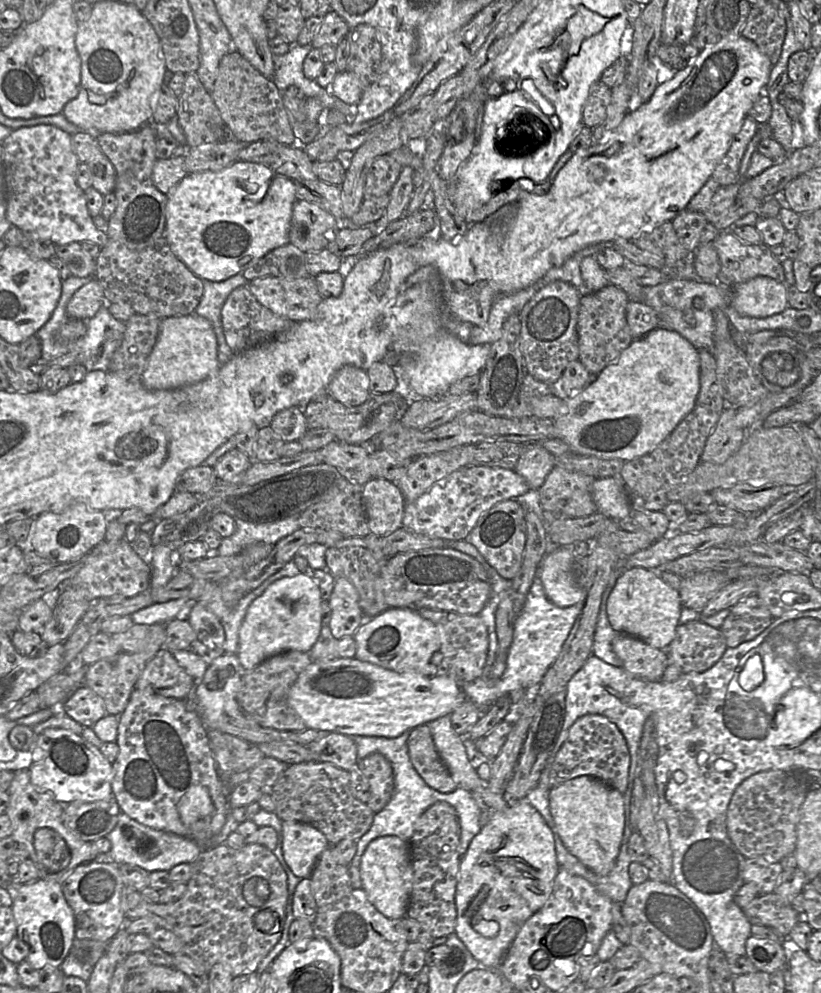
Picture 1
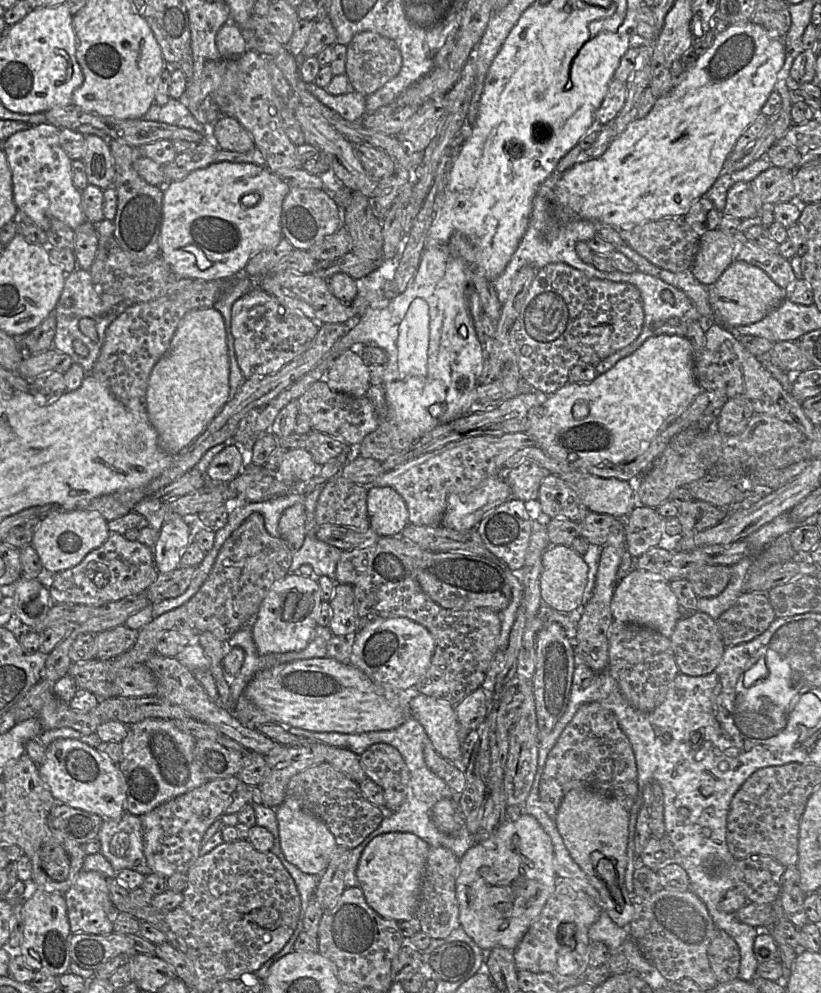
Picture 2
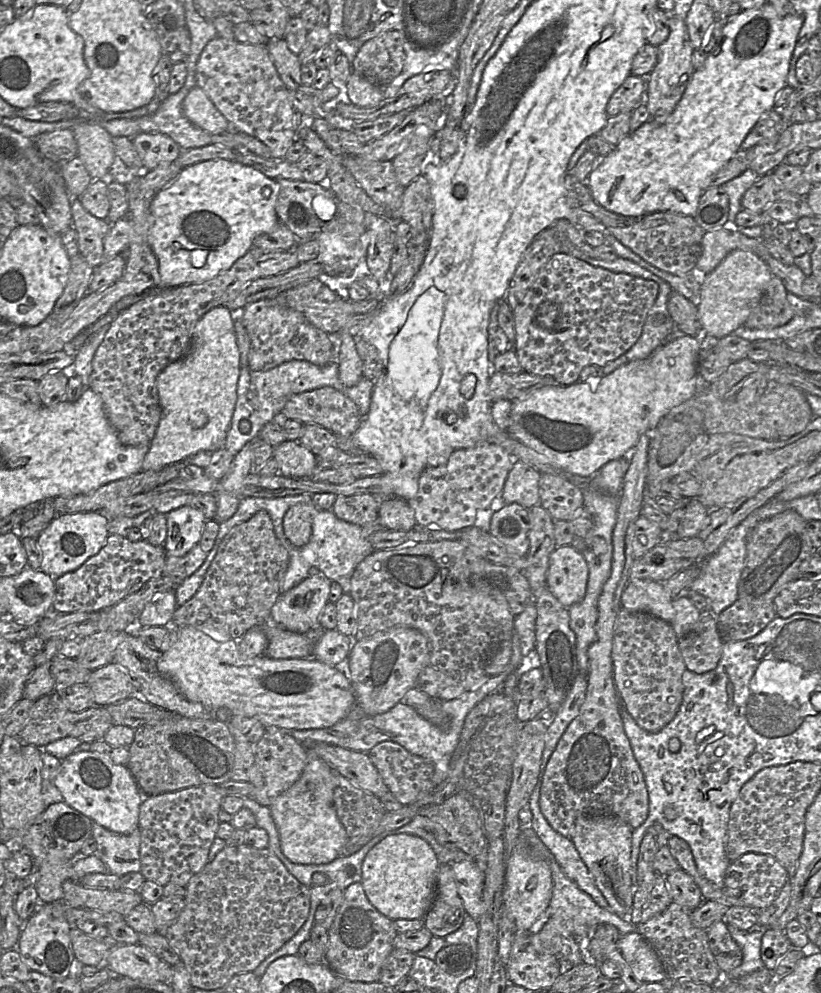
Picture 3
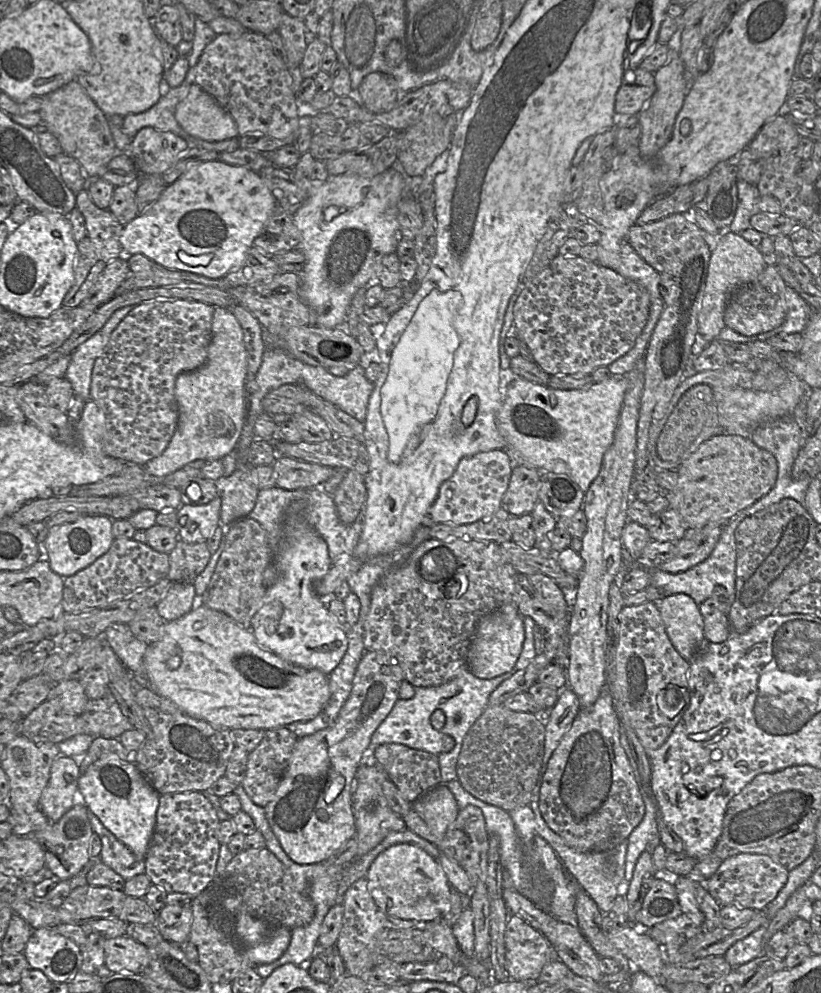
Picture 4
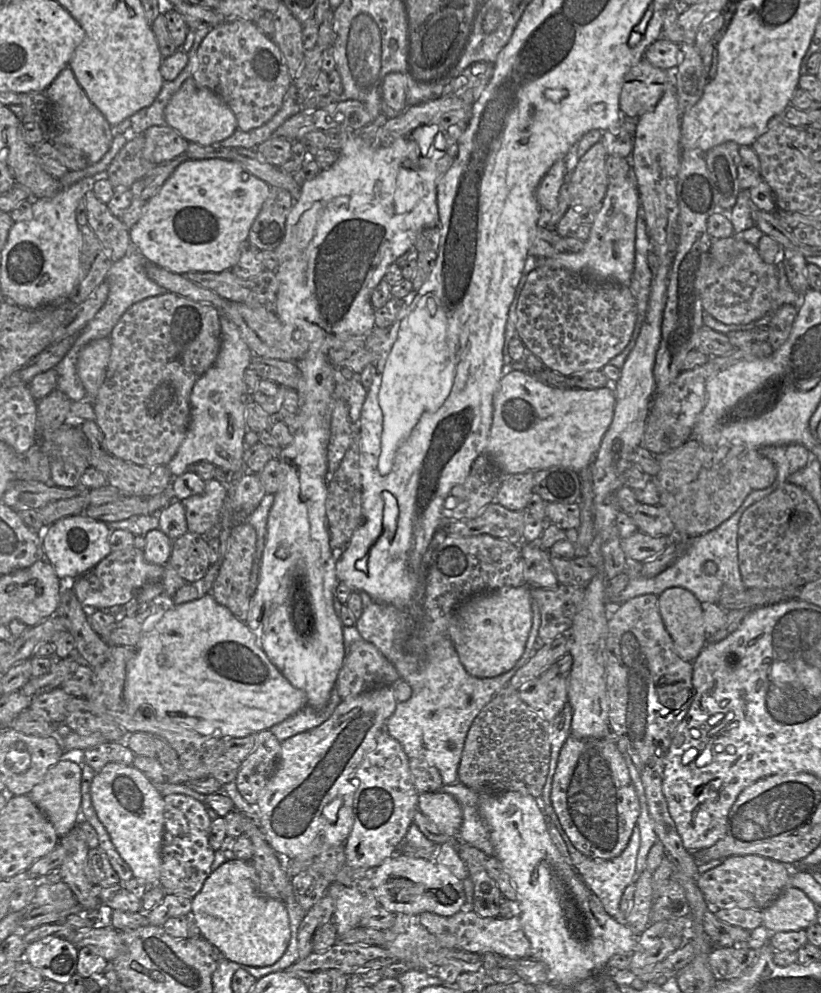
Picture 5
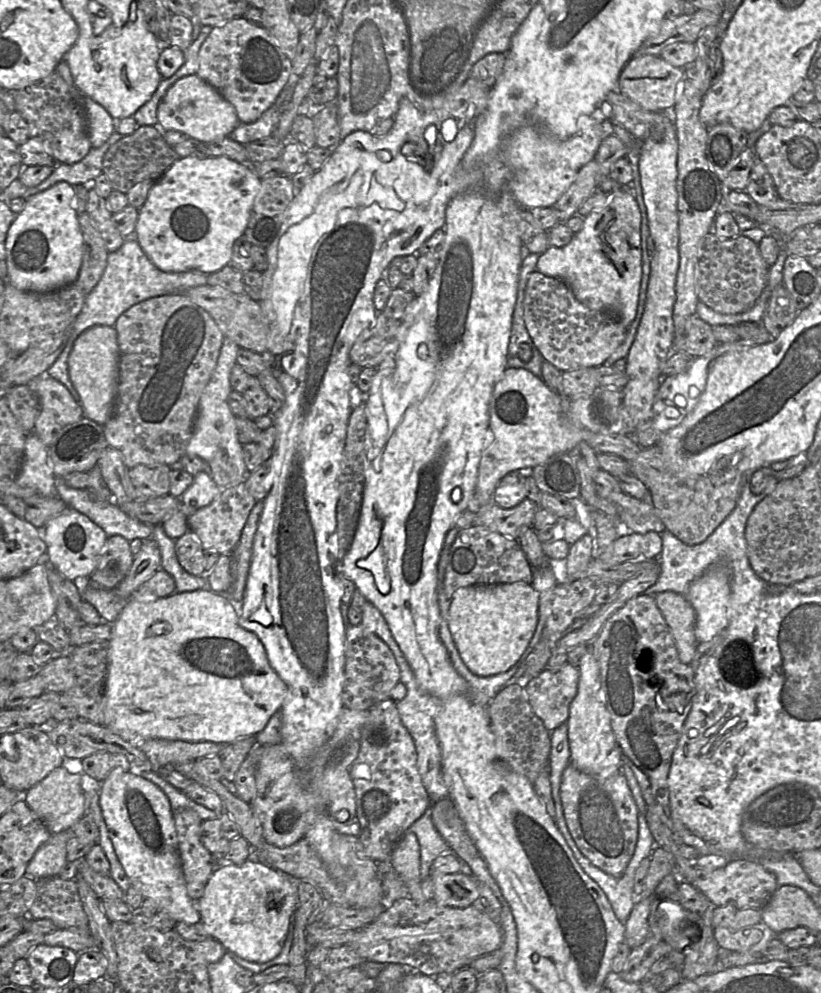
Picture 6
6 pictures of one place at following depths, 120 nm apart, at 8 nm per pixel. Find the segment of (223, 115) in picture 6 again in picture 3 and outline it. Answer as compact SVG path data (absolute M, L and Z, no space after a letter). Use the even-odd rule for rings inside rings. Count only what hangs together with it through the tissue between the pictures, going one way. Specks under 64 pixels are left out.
M198 85L188 92L182 107L189 121L211 135L231 130L230 123Z

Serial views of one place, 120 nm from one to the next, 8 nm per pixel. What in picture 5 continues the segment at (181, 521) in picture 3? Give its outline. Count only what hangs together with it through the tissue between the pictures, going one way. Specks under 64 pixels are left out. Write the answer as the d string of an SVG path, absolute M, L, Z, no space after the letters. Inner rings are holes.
M212 478L205 481L202 494L180 501L185 508L188 531L205 535L219 520L227 490L224 484Z

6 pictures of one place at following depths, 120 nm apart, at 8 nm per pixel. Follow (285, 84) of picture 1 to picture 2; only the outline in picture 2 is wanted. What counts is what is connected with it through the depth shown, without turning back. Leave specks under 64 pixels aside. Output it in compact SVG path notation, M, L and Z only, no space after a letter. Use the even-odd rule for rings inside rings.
M314 82L306 83L306 88L322 104L349 122L358 122L367 114L366 97L356 91L343 95L331 95L325 88L318 87Z

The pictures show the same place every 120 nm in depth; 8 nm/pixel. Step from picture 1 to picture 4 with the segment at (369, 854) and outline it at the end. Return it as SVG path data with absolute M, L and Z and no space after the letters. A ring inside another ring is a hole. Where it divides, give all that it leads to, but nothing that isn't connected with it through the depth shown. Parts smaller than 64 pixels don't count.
M400 843L381 852L371 863L366 879L375 904L386 915L426 923L442 919L449 910L452 887L442 866L416 845Z

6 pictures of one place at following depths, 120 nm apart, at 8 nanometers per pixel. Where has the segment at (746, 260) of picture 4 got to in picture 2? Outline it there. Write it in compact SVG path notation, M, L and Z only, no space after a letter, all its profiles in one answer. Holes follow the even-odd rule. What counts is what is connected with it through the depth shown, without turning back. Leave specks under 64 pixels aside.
M735 260L709 288L714 321L729 327L756 323L787 298L785 289L776 284L765 271L741 260Z

